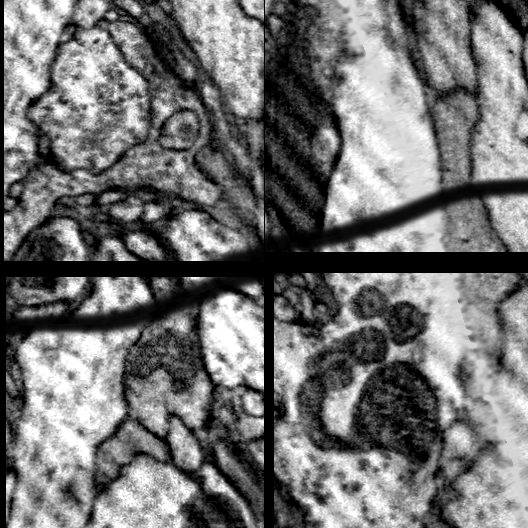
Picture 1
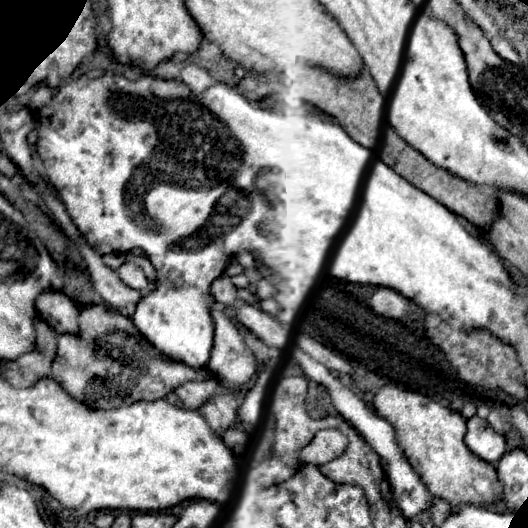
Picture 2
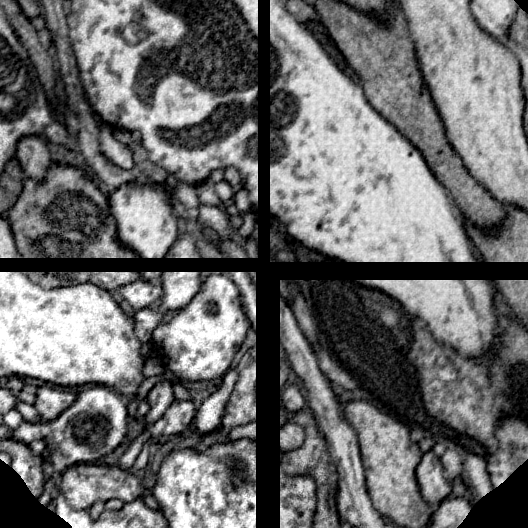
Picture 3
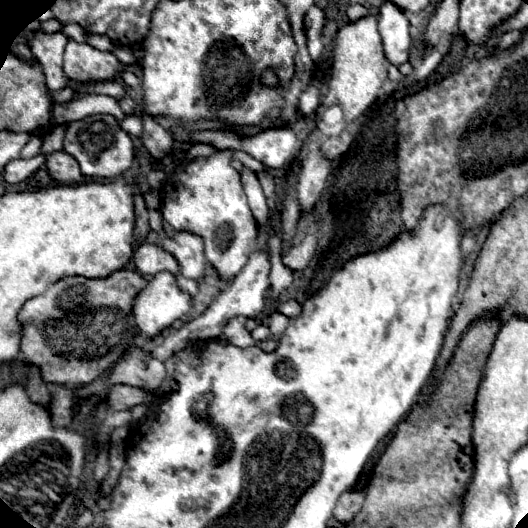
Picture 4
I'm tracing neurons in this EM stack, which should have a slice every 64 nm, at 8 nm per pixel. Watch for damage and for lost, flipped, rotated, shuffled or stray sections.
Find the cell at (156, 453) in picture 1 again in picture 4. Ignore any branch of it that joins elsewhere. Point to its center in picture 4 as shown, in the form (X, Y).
(5, 374)

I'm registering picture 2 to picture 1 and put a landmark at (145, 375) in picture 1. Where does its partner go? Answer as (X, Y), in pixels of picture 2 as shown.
(107, 380)

